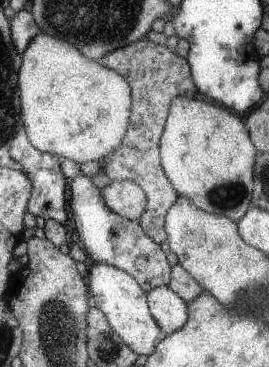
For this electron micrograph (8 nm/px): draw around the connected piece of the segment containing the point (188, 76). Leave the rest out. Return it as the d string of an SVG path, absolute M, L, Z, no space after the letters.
M145 38L110 51L100 57L98 62L124 76L129 87L133 87L133 127L130 127L129 119L125 138L117 147L117 151L107 156L106 165L101 171L110 180L129 180L140 184L146 197L146 210L138 219L139 225L151 241L156 244L163 243L167 238L164 219L179 193L161 167L160 138L167 123L172 99L176 96L194 98L197 92L188 60L173 54L165 44L155 44Z

